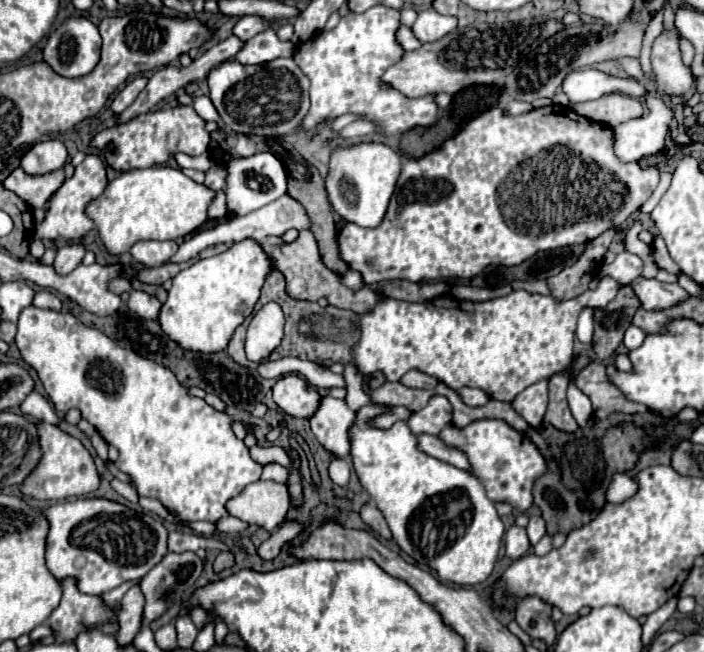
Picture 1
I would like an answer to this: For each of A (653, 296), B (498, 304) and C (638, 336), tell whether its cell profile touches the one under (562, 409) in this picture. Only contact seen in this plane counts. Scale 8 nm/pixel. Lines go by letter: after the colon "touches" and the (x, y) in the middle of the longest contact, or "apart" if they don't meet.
A: apart
B: touches (559, 372)
C: apart

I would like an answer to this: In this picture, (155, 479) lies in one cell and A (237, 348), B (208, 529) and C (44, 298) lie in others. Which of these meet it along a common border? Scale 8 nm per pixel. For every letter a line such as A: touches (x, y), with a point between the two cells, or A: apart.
A: apart
B: touches (201, 520)
C: touches (45, 308)

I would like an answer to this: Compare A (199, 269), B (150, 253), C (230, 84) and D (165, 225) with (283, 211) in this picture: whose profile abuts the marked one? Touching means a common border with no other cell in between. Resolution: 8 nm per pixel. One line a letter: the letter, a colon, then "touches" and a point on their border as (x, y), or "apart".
A: touches (246, 238)
B: touches (176, 252)
C: apart
D: touches (187, 235)

